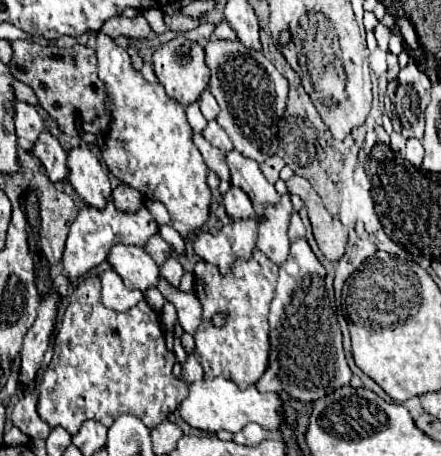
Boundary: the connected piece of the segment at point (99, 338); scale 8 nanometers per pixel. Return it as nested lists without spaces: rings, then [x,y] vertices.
[[[97,275],[85,277],[71,295],[69,307],[63,313],[63,319],[57,327],[53,359],[37,383],[39,417],[53,429],[63,427],[71,435],[77,435],[83,421],[93,419],[101,421],[105,427],[111,427],[119,415],[131,413],[139,417],[145,427],[153,429],[161,421],[165,421],[185,399],[187,383],[173,375],[175,353],[167,349],[159,313],[153,311],[145,301],[137,303],[133,309],[119,313],[111,311],[101,303],[101,283]]]

